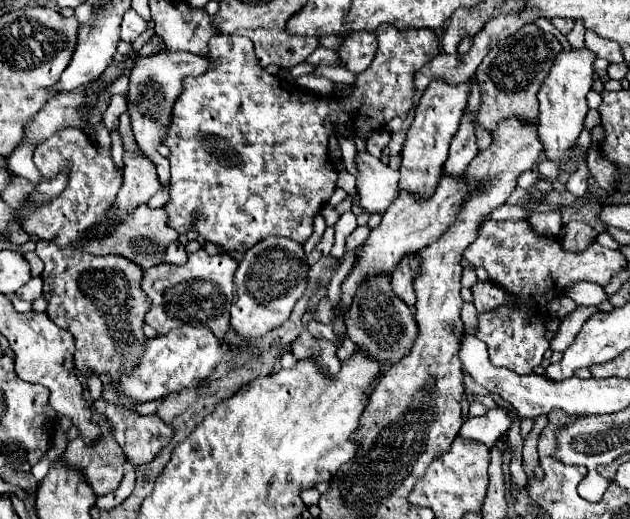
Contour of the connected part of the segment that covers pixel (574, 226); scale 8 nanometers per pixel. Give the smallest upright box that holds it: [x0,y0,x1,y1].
[558,221,597,252]

